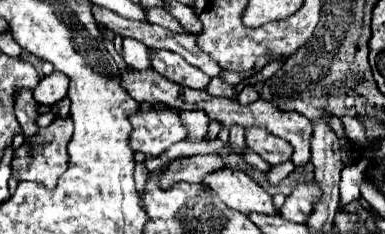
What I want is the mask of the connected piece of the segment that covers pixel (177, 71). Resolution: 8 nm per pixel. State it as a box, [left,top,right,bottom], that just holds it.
[148,50,210,90]

